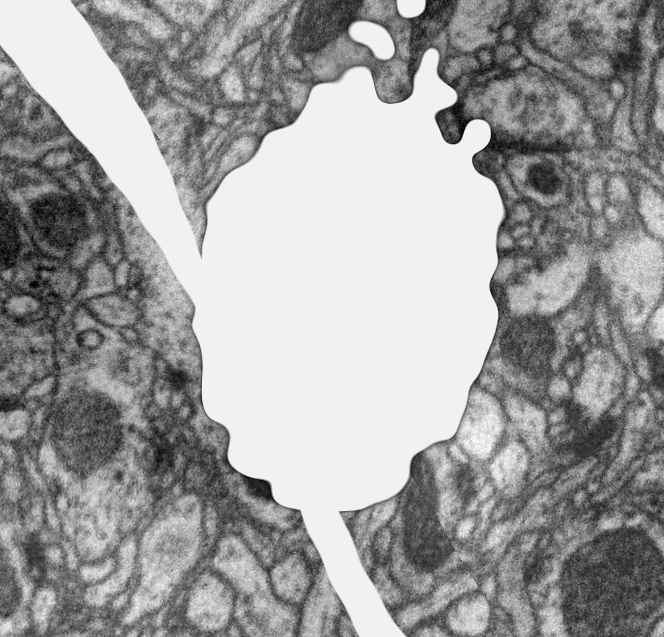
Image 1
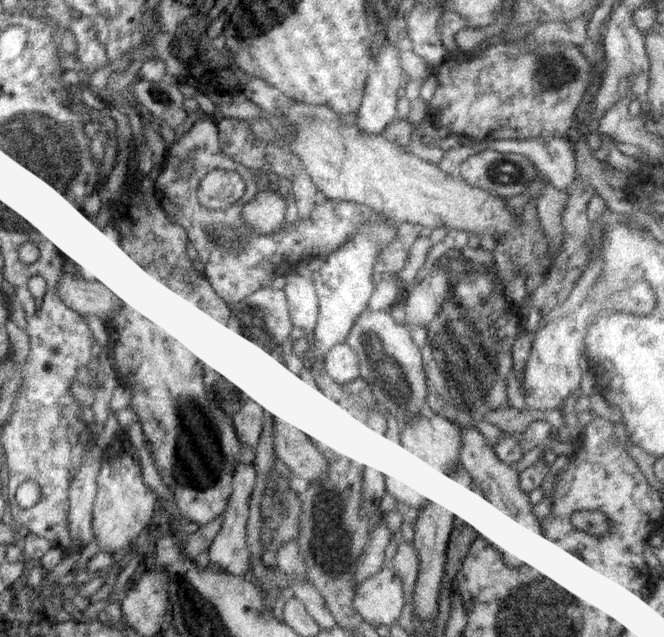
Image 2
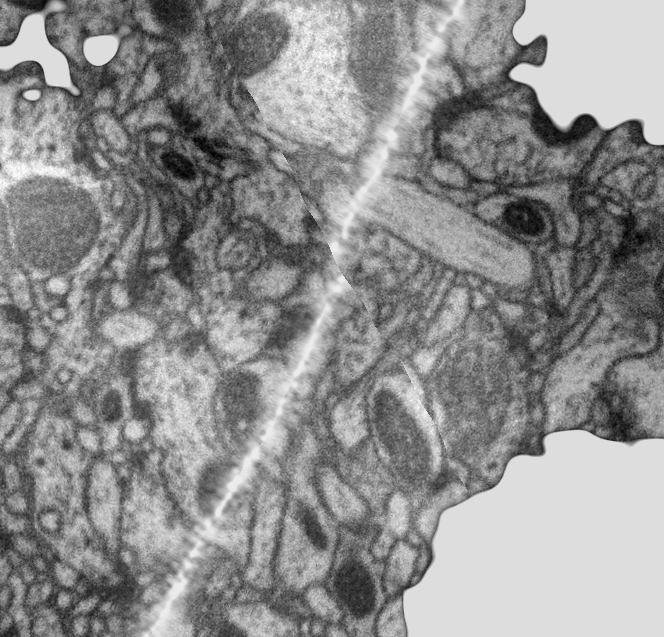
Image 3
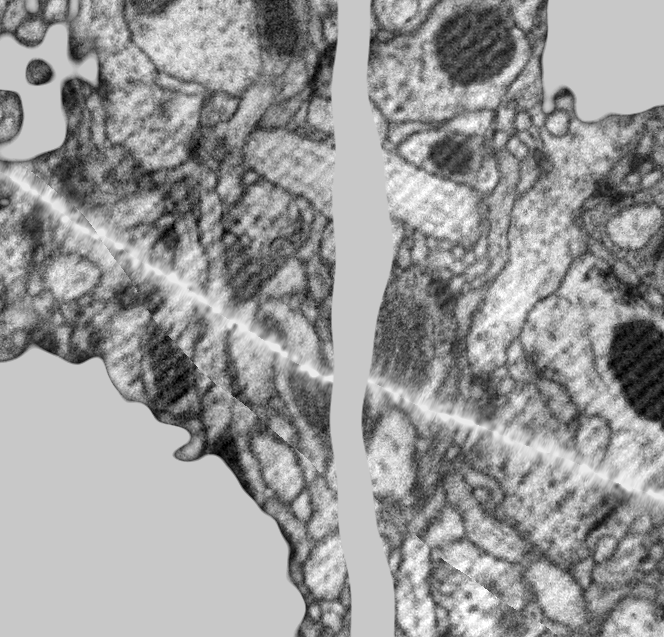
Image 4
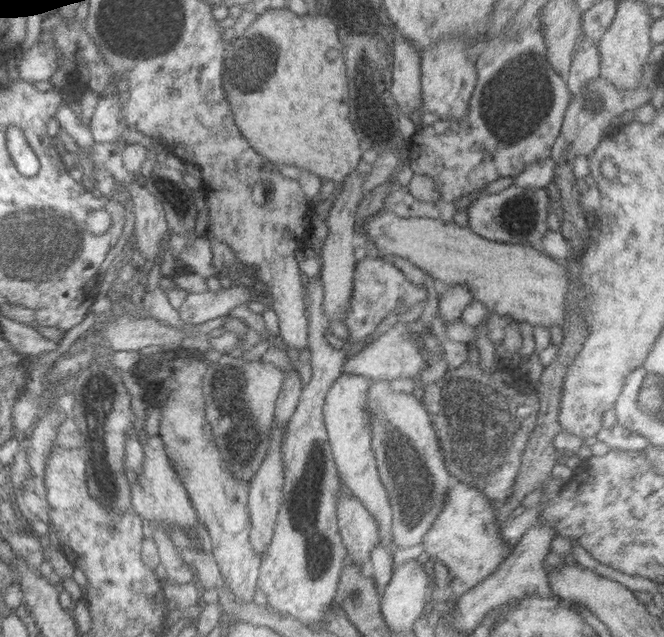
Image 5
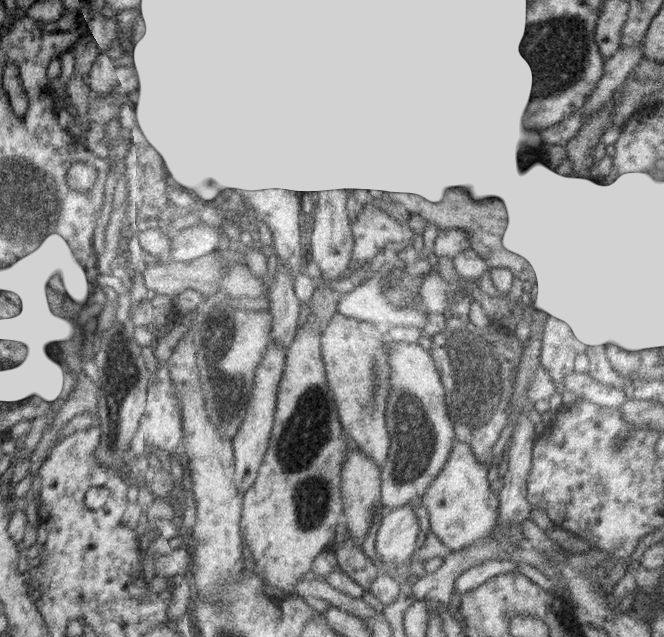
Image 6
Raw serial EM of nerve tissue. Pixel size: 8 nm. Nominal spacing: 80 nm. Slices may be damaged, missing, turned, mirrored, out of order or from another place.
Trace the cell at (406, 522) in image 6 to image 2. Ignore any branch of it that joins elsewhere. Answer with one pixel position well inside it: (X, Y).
(380, 601)

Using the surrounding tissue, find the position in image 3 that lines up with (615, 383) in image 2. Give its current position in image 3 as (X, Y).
(627, 415)

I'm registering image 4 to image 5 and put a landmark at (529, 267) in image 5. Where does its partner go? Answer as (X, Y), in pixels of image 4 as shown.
(465, 200)

